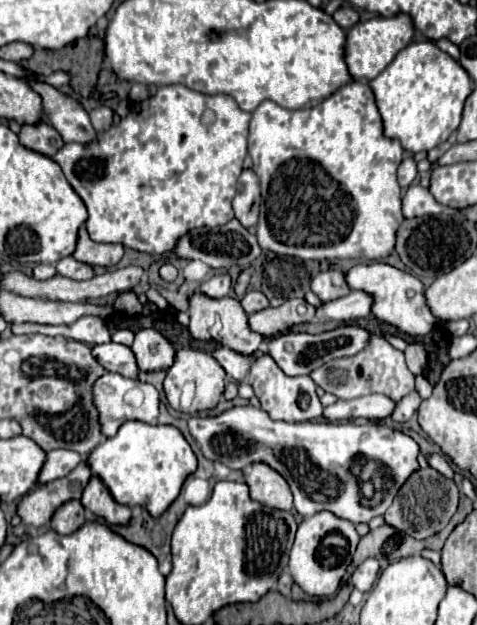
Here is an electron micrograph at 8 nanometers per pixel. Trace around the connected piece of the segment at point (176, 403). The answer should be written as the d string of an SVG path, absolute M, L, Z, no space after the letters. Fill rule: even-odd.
M178 349L176 355L174 355L174 363L172 367L166 371L166 379L164 379L164 393L168 397L168 403L176 409L176 411L186 411L186 413L198 413L198 411L206 411L206 409L212 409L222 391L224 391L224 369L218 365L218 361L214 361L214 357L210 353L204 353L204 351L194 351L194 349ZM186 381L194 381L196 385L196 391L194 391L194 399L192 399L192 405L188 409L182 409L180 407L180 393L182 393L182 387L186 385Z

